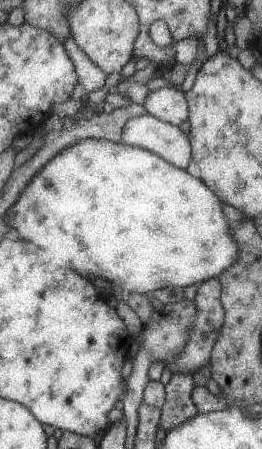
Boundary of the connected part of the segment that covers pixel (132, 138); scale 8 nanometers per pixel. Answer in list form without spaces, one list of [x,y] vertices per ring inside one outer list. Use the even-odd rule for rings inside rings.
[[[141,114],[124,123],[119,137],[122,144],[153,152],[178,168],[191,169],[191,146],[177,125]]]

